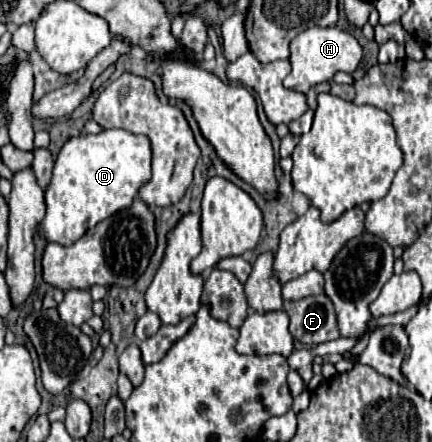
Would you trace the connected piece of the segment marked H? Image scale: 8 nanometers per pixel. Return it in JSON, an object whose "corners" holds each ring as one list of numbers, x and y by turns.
{"corners":[[314,26,314,28,308,28,308,30,300,32,290,42,292,72,284,80,284,88,306,94,314,84,332,80,332,76,336,72,340,72,340,70,352,74,358,68,360,60,362,60,362,46,358,44,358,40,352,34,348,34,348,32,344,32,344,30,336,28,336,26,328,26,328,28]]}

